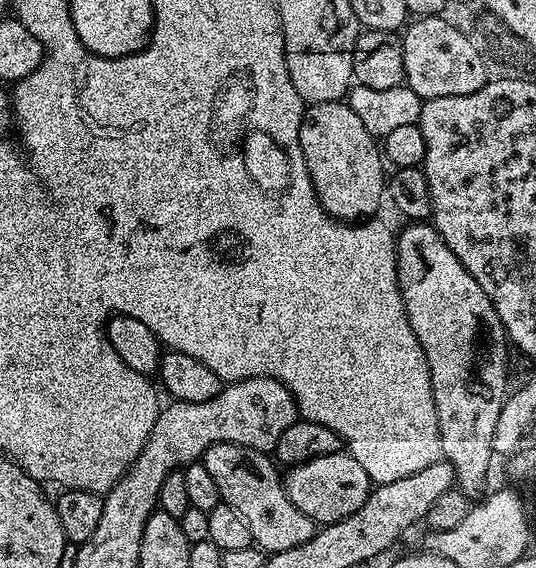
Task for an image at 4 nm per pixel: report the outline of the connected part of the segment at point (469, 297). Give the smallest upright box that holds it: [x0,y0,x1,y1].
[396,223,510,495]

